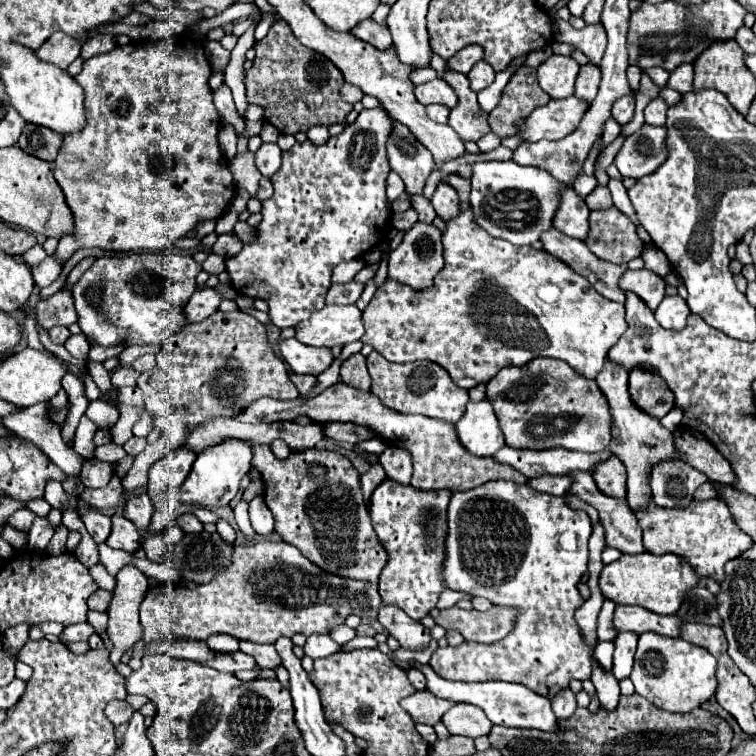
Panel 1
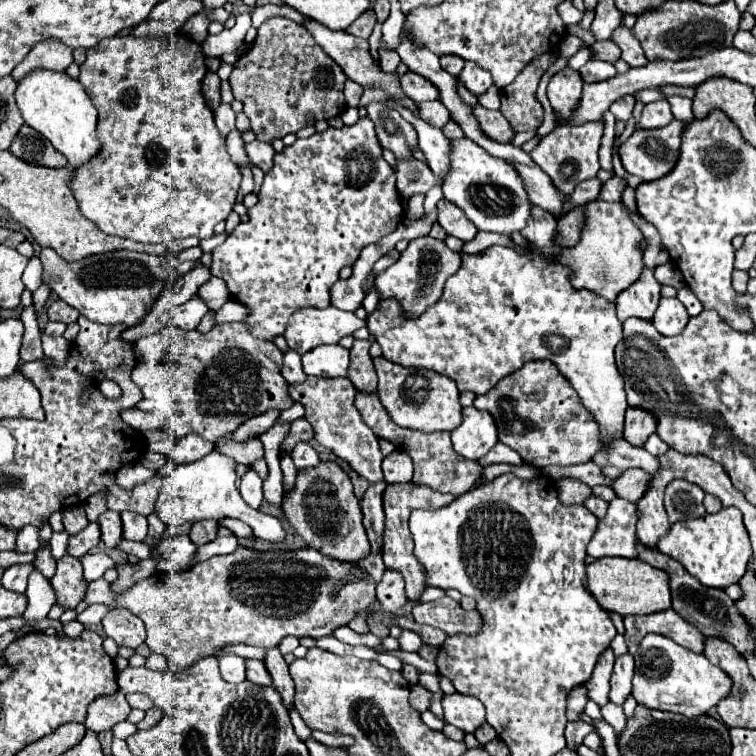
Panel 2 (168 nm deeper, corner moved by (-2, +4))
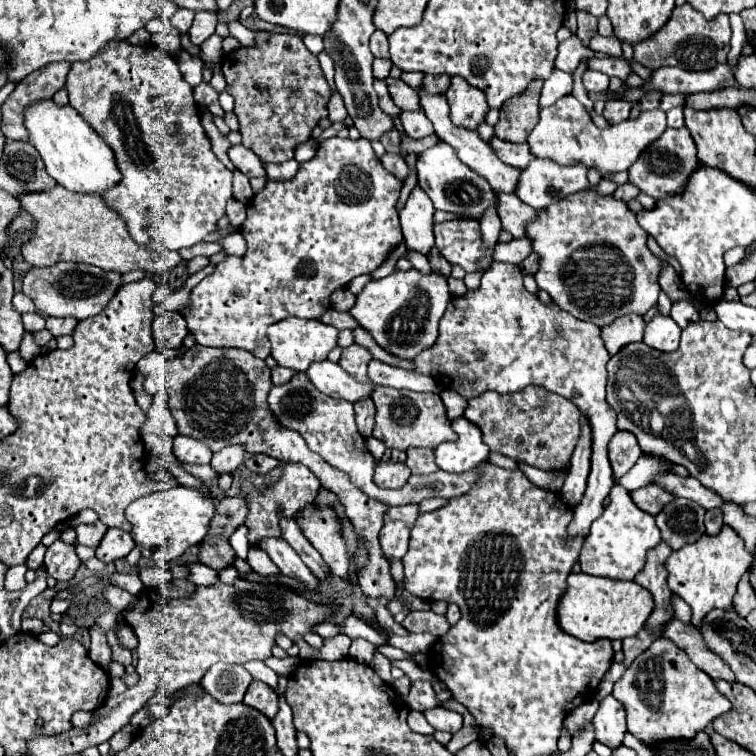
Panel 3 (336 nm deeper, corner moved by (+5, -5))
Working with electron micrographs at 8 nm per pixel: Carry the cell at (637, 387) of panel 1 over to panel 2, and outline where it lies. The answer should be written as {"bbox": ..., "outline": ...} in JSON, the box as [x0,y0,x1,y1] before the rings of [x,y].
{"bbox":[623,407,657,447],"outline":[[[627,407],[625,413],[625,431],[623,437],[635,445],[635,447],[643,447],[647,437],[651,433],[655,433],[657,429],[657,419],[653,413],[649,413],[643,407]]]}

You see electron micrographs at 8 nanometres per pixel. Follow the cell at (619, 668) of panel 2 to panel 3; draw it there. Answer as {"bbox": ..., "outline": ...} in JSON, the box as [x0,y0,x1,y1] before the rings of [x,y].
{"bbox":[592,696,626,750],"outline":[[[612,696],[604,698],[592,722],[598,742],[602,742],[612,750],[622,746],[626,734],[626,716],[624,716],[624,706],[620,706],[620,702],[616,702]]]}

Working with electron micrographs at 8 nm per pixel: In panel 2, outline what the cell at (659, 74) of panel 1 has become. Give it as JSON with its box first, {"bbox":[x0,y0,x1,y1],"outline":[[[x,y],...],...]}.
{"bbox":[613,25,649,67],"outline":[[[619,25],[619,29],[615,29],[613,41],[623,51],[621,59],[627,61],[631,67],[643,67],[643,65],[649,63],[643,49],[641,49],[641,45],[639,45],[639,41],[633,37],[633,33],[625,25]]]}

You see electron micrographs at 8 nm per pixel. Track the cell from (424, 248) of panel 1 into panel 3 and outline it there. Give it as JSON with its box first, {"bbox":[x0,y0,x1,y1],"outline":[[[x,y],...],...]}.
{"bbox":[350,270,448,360],"outline":[[[394,270],[394,274],[382,280],[368,282],[362,292],[356,294],[356,304],[350,314],[386,352],[402,360],[414,360],[422,350],[434,346],[438,338],[438,322],[444,316],[448,302],[448,282],[446,278],[440,278],[440,274],[432,272],[424,276],[418,270]]]}

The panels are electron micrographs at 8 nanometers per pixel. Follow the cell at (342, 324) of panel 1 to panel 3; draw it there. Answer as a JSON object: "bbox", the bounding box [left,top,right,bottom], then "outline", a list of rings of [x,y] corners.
{"bbox":[268,318,338,372],"outline":[[[284,318],[268,328],[270,340],[270,356],[280,364],[294,372],[308,370],[312,362],[326,360],[328,352],[336,348],[338,330],[334,326],[326,326],[318,320],[300,320],[300,318]]]}

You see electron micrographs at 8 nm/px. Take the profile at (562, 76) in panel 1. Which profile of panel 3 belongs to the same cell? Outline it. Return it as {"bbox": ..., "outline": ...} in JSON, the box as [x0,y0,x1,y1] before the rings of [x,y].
{"bbox":[528,96,666,176],"outline":[[[572,96],[560,98],[554,106],[542,108],[540,122],[528,136],[530,152],[536,158],[550,158],[558,162],[560,166],[570,166],[582,162],[586,168],[596,168],[600,176],[608,176],[612,172],[628,170],[642,150],[646,150],[656,138],[660,138],[666,130],[666,112],[656,110],[644,110],[638,118],[628,118],[616,126],[598,128],[586,108]]]}

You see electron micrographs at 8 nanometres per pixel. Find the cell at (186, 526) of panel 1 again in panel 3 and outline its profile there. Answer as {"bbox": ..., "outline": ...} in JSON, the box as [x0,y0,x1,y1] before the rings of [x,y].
{"bbox":[200,536,236,572],"outline":[[[220,536],[208,538],[200,544],[200,562],[214,568],[216,572],[232,566],[234,558],[236,558],[236,554],[234,554],[232,546]]]}

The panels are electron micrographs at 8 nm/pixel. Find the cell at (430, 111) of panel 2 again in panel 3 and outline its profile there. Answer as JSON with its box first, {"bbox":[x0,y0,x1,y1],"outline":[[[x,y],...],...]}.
{"bbox":[400,110,434,138],"outline":[[[422,110],[402,112],[400,120],[402,120],[402,128],[404,128],[406,136],[410,136],[410,138],[424,138],[424,136],[434,134],[432,122],[426,118],[426,114]]]}

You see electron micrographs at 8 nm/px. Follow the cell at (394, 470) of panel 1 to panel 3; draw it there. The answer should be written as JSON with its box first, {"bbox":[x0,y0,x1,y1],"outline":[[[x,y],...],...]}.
{"bbox":[374,462,410,488],"outline":[[[378,462],[374,468],[374,484],[378,488],[402,488],[410,478],[410,470],[400,462]]]}

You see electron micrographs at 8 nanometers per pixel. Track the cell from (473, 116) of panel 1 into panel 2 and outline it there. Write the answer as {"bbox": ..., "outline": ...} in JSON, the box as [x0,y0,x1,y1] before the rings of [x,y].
{"bbox":[471,105,513,143],"outline":[[[475,105],[471,109],[473,109],[475,119],[479,121],[481,131],[489,139],[499,141],[499,143],[509,143],[509,139],[513,137],[513,129],[507,123],[507,119],[501,115],[501,111],[491,111],[491,109],[485,109],[483,105]]]}

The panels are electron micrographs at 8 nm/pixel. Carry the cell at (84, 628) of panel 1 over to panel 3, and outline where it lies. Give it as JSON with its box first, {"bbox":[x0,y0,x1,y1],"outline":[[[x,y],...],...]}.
{"bbox":[188,564,218,586],"outline":[[[190,564],[188,570],[190,570],[188,580],[192,580],[198,586],[214,586],[214,584],[218,584],[218,572],[204,566],[204,564]]]}

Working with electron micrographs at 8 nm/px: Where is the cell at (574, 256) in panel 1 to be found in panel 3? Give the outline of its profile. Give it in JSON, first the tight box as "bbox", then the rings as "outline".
{"bbox":[498,192,536,238],"outline":[[[504,192],[504,194],[498,194],[498,216],[506,232],[510,232],[514,238],[522,238],[526,234],[524,226],[526,222],[536,218],[536,210],[520,202],[514,194]]]}

